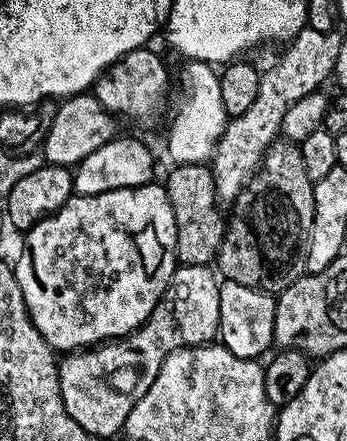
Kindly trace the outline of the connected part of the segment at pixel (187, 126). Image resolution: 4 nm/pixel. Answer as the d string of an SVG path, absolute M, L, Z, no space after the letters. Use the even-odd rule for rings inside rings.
M189 60L185 66L184 75L189 83L194 87L210 87L210 91L200 91L185 103L184 114L172 121L166 149L173 164L207 164L213 158L214 147L223 135L230 117L226 114L217 89L217 70L211 64L198 60Z

